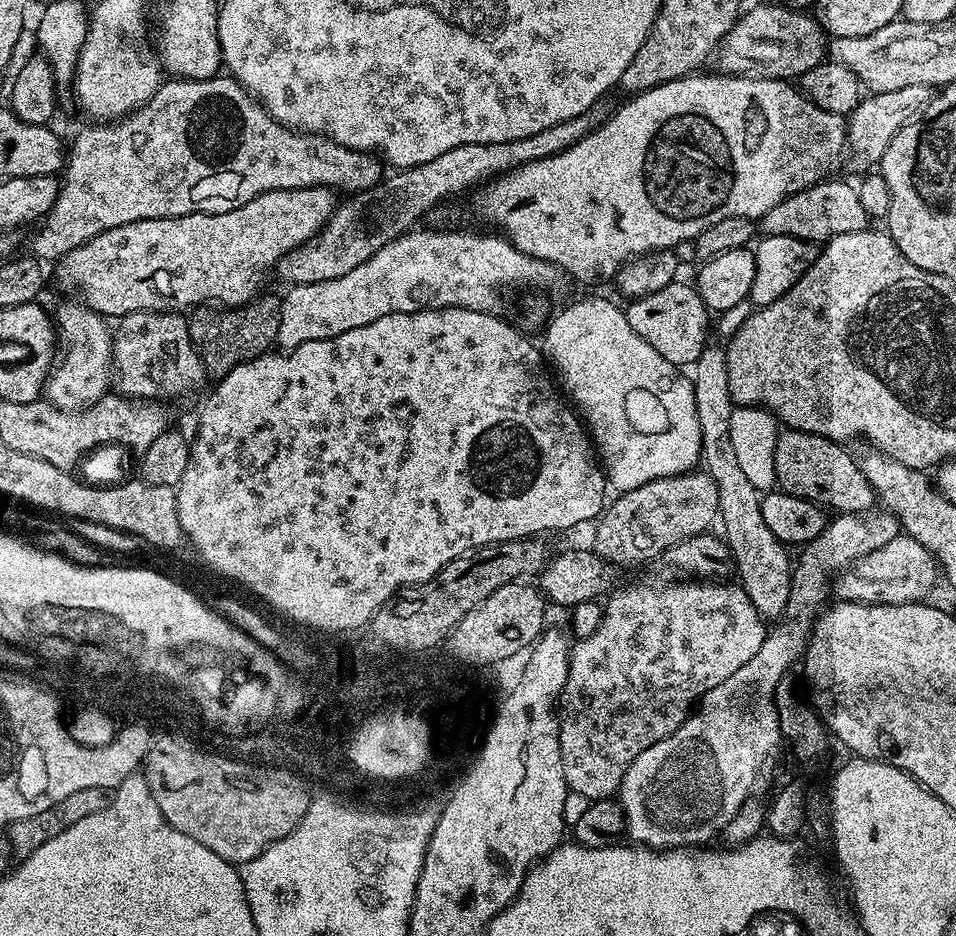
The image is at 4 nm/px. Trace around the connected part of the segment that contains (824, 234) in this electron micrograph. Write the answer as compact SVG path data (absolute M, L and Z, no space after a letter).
M821 179L803 188L800 192L786 197L764 216L759 217L758 228L764 236L793 236L809 242L827 242L838 234L854 234L869 227L870 217L858 202L855 187L844 180Z

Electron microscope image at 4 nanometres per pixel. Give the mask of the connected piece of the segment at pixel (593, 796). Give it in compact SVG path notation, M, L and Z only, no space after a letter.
M696 578L680 579L684 580L640 580L637 584L626 585L625 588L618 589L619 587L617 587L607 597L608 602L606 600L603 605L603 616L598 622L598 628L589 637L577 639L571 645L568 654L566 686L562 690L558 705L560 761L564 771L564 780L568 784L568 791L582 794L589 802L611 797L619 789L627 768L643 751L678 730L680 724L689 717L694 705L701 697L708 691L714 690L719 683L725 682L730 674L737 673L762 647L766 635L766 627L764 628L766 620L760 616L743 586L736 582L724 584L728 582L701 582Z

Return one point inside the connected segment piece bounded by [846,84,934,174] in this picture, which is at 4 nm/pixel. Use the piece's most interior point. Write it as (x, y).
(870, 127)

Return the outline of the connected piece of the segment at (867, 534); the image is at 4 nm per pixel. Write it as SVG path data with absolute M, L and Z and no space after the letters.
M876 511L837 515L835 518L829 519L828 525L822 530L822 534L818 534L818 538L803 545L801 552L804 553L801 554L800 561L797 559L791 569L789 601L786 602L783 613L786 619L788 618L786 620L787 627L794 627L796 632L800 632L800 628L807 628L811 633L818 609L829 599L827 596L828 592L830 596L830 581L834 574L847 568L858 558L878 550L878 546L886 546L886 542L901 535L900 523L896 521L891 512Z

